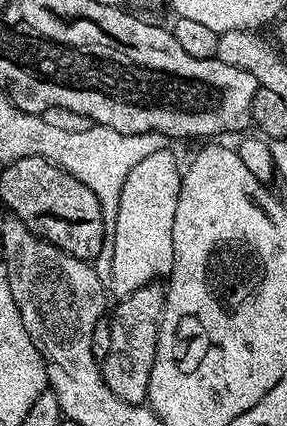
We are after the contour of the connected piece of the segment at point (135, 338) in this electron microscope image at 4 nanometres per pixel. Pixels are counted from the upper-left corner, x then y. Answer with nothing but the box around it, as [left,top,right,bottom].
[102,283,164,405]

